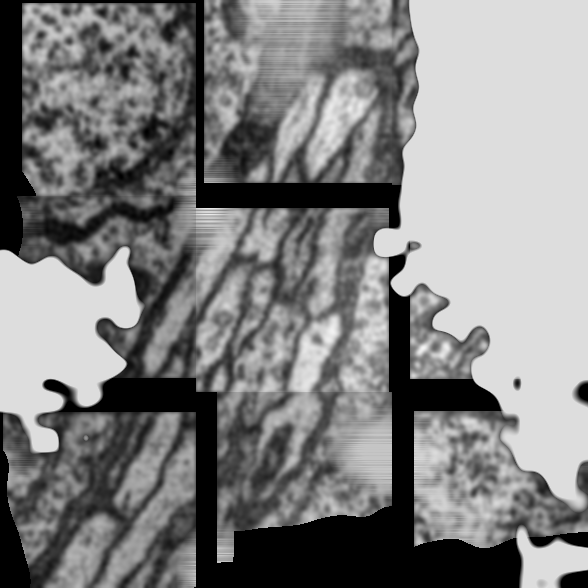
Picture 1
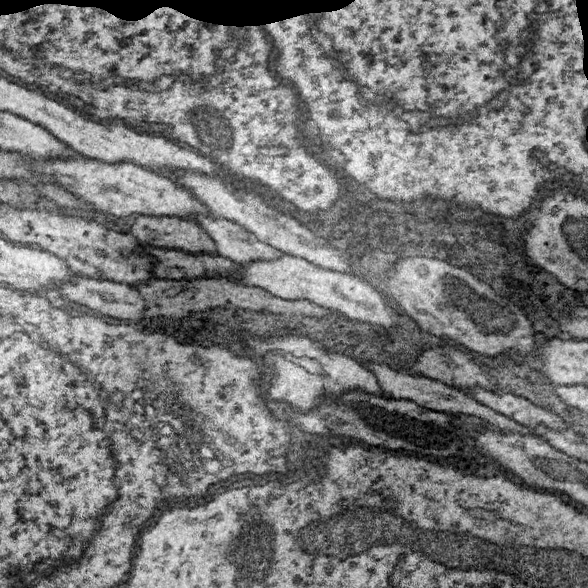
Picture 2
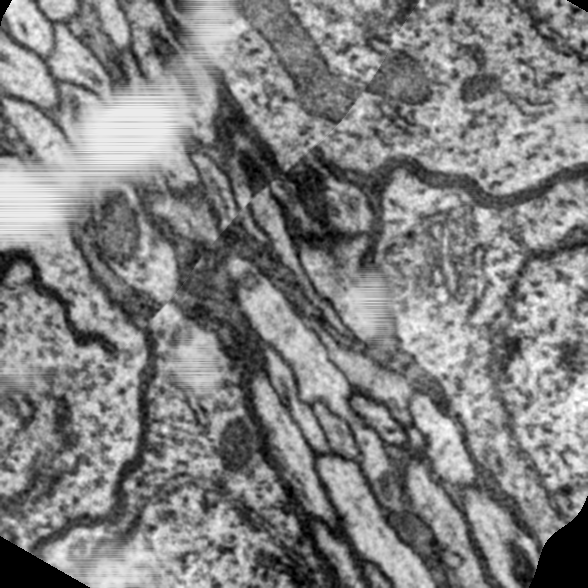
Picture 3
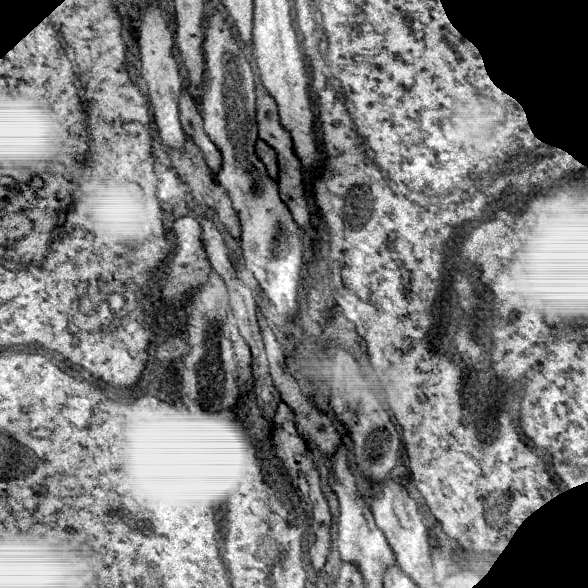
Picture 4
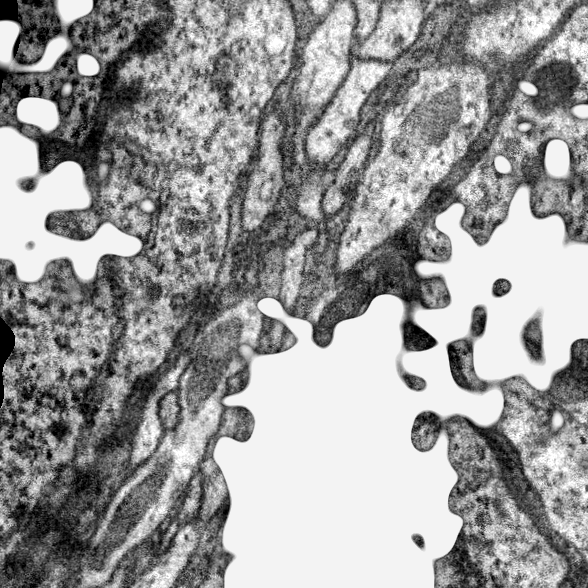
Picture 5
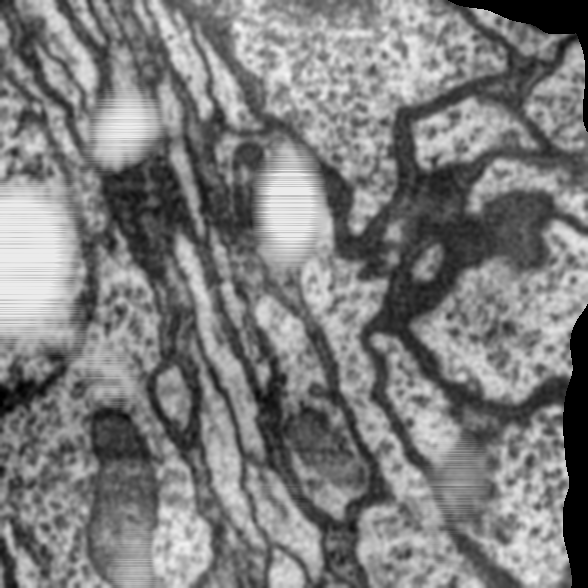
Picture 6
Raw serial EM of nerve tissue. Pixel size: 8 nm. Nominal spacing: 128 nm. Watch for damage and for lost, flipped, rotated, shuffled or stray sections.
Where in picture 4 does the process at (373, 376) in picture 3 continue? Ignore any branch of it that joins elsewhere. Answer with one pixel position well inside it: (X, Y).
(189, 164)

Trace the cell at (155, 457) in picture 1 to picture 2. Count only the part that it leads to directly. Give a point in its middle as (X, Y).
(9, 133)

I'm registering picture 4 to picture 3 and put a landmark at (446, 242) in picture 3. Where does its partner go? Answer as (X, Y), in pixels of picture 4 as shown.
(101, 325)

